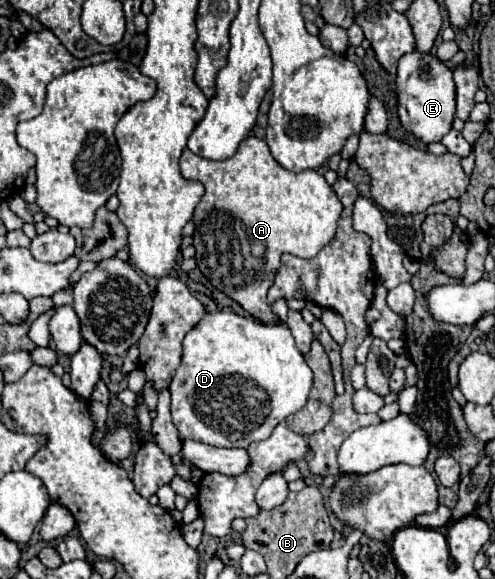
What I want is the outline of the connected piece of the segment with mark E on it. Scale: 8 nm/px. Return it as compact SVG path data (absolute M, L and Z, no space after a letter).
M412 51L400 57L396 73L398 93L398 119L406 131L410 131L422 143L440 141L454 123L456 117L456 87L452 69L446 67L436 55Z

